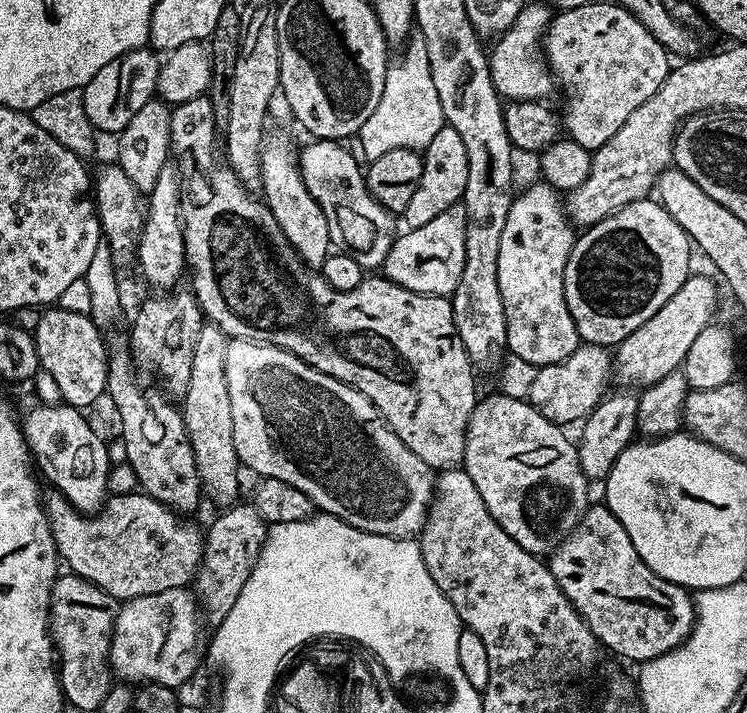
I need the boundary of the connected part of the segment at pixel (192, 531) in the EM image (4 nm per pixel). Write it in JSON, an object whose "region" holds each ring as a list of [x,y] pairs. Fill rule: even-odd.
{"region":[[[57,490],[49,491],[42,503],[48,514],[48,525],[56,543],[59,559],[68,563],[67,571],[73,576],[81,576],[94,586],[106,590],[117,602],[133,600],[146,594],[162,594],[162,590],[188,588],[195,581],[196,572],[204,557],[205,533],[196,524],[187,524],[183,515],[167,508],[162,502],[145,496],[137,490],[125,496],[109,495],[103,508],[95,515],[85,515],[76,509]]]}

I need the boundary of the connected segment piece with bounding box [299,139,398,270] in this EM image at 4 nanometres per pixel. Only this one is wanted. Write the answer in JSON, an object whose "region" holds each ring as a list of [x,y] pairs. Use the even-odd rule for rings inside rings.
{"region":[[[318,139],[308,143],[312,144],[299,149],[302,182],[306,182],[306,190],[310,190],[314,202],[322,206],[322,214],[326,214],[333,245],[339,251],[351,252],[358,266],[366,270],[379,269],[398,235],[393,213],[387,212],[370,194],[362,164],[360,168],[343,143]]]}

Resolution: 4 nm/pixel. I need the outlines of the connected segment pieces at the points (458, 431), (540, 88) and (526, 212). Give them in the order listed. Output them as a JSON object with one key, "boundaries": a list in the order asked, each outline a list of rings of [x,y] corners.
{"boundaries":[[[[207,95],[198,98],[190,98],[190,102],[182,102],[172,108],[170,118],[170,134],[172,135],[172,152],[188,152],[192,155],[192,164],[196,167],[196,173],[192,177],[185,179],[182,184],[182,195],[180,198],[180,214],[184,225],[184,258],[187,271],[192,271],[192,284],[190,291],[196,295],[196,300],[200,304],[200,310],[211,323],[216,324],[229,338],[237,340],[257,340],[263,344],[273,344],[314,366],[322,374],[332,376],[335,380],[340,380],[344,384],[349,384],[351,388],[356,388],[365,396],[373,406],[380,412],[380,416],[394,430],[422,462],[426,462],[429,469],[443,470],[455,468],[463,461],[464,451],[466,450],[466,440],[468,438],[468,423],[472,417],[472,412],[477,406],[478,395],[476,396],[476,376],[472,360],[466,354],[466,346],[462,346],[462,338],[454,326],[452,317],[452,301],[447,296],[427,296],[418,294],[414,290],[406,290],[394,282],[384,279],[383,275],[372,274],[364,279],[354,290],[334,290],[330,282],[321,276],[319,271],[307,267],[300,255],[290,246],[286,234],[282,234],[282,226],[278,226],[278,218],[264,203],[263,199],[257,198],[253,193],[247,192],[238,182],[234,170],[229,168],[227,163],[216,161],[218,156],[218,129],[216,127],[216,115],[211,99]]],[[[525,3],[523,10],[514,18],[514,26],[510,26],[495,41],[490,48],[490,63],[492,65],[492,81],[496,93],[505,101],[539,100],[543,101],[554,89],[552,69],[544,59],[541,40],[547,26],[554,15],[553,9],[547,3]]],[[[545,182],[532,184],[524,193],[517,195],[510,206],[510,214],[506,218],[506,230],[502,234],[502,246],[498,250],[498,284],[502,293],[503,313],[506,314],[506,345],[507,351],[511,355],[522,358],[522,362],[530,362],[537,366],[541,364],[553,364],[554,362],[562,362],[562,358],[570,358],[570,354],[574,354],[574,350],[581,344],[581,338],[578,330],[574,326],[574,318],[570,318],[570,310],[566,306],[564,276],[566,270],[566,262],[570,258],[570,250],[576,244],[578,232],[574,227],[567,211],[565,201],[562,199],[561,193],[552,188]]]]}

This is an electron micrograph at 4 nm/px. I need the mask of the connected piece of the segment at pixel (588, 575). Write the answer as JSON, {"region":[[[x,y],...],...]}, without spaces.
{"region":[[[607,506],[589,507],[579,526],[551,553],[550,567],[562,594],[566,594],[574,610],[611,655],[613,652],[616,656],[625,656],[635,662],[653,660],[673,652],[692,632],[696,606],[689,589],[654,574],[654,570],[642,562],[638,550],[634,550],[634,542],[630,542],[626,526],[622,526],[622,522]]]}

